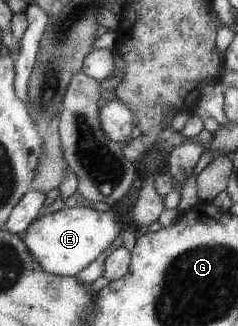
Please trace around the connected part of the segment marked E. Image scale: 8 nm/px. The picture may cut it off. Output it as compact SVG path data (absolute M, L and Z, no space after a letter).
M101 206L65 207L42 217L38 215L29 223L21 240L46 273L74 276L112 243L114 236L121 231L121 220L111 213L109 207L106 211Z

